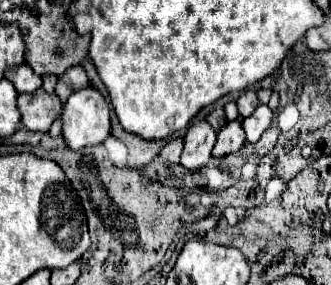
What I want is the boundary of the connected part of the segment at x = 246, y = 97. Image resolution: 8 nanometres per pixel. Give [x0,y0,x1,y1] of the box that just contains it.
[236,92,258,116]

